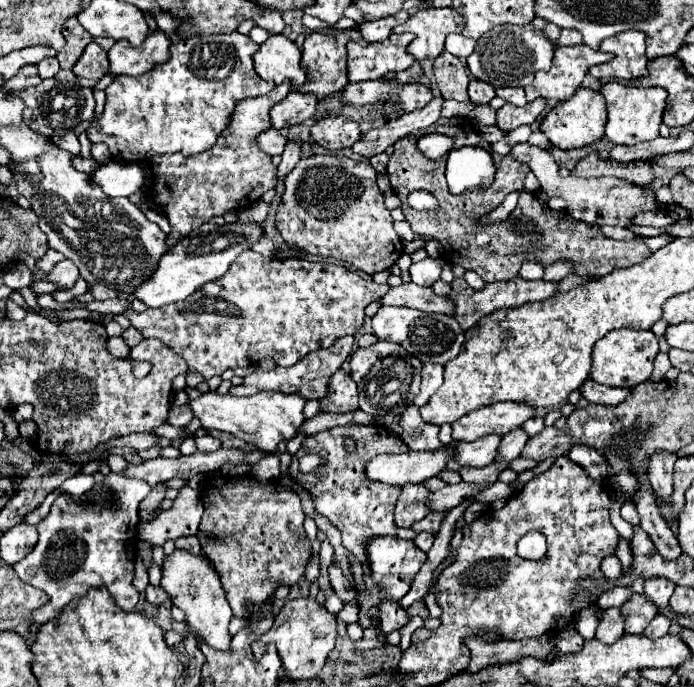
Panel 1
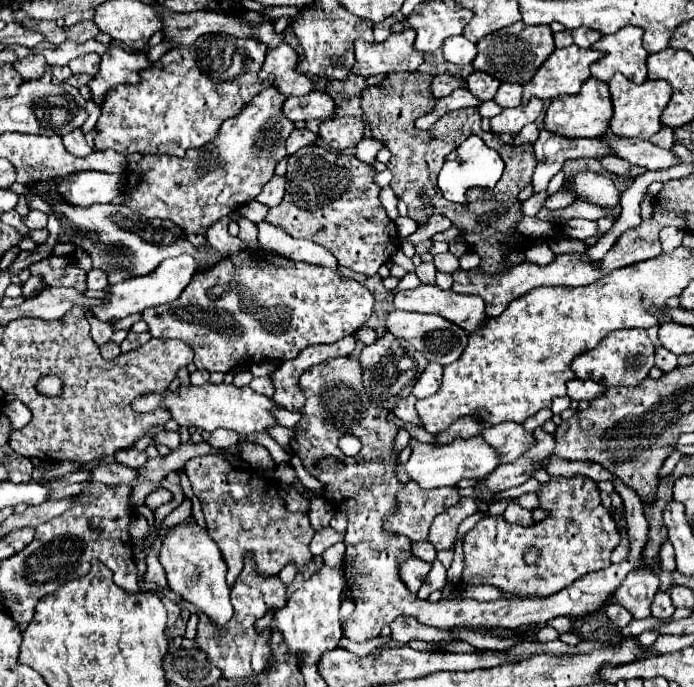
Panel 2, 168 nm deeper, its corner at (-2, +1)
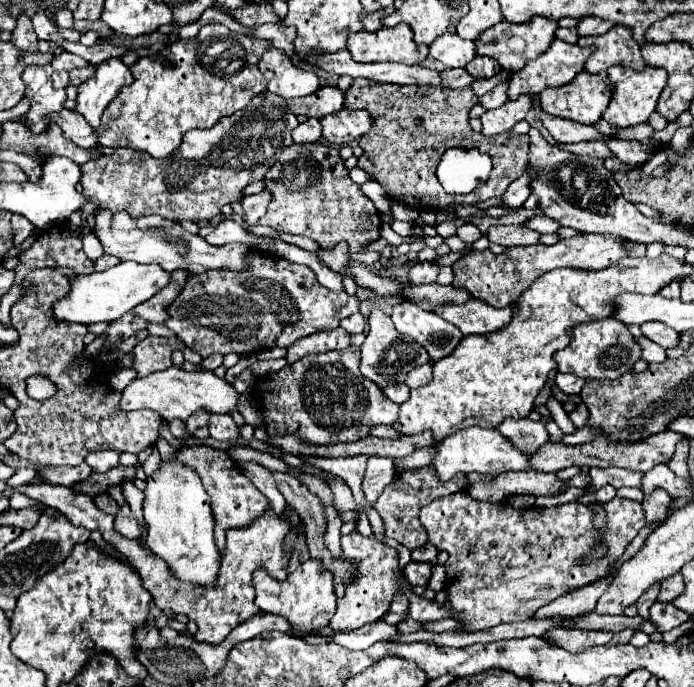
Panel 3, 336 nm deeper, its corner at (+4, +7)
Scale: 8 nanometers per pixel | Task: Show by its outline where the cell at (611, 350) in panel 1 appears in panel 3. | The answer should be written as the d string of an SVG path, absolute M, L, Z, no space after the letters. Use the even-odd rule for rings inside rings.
M608 317L586 325L576 325L572 329L570 345L562 351L556 351L554 359L560 373L572 373L582 379L616 379L624 373L630 373L640 355L642 349L628 327L620 325L620 321L616 321L614 317Z

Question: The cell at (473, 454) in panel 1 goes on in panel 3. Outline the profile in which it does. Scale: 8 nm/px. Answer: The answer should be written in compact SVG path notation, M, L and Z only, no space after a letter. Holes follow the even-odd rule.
M510 419L502 421L496 427L498 433L502 433L504 437L508 437L508 441L512 441L512 445L516 445L518 449L524 449L524 453L536 453L540 445L544 445L550 437L548 431L544 429L542 421L532 421L532 419Z

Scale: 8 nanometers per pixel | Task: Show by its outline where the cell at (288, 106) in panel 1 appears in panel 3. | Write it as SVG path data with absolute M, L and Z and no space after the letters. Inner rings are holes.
M320 87L316 93L308 97L288 99L286 103L294 115L306 115L306 117L320 119L344 107L344 93L338 87Z

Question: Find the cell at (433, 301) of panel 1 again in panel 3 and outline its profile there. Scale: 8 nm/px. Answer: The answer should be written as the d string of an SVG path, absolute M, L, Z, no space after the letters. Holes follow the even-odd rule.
M472 297L462 305L442 305L436 309L436 313L442 319L454 323L464 335L482 335L502 329L512 317L512 307L496 309L486 301Z

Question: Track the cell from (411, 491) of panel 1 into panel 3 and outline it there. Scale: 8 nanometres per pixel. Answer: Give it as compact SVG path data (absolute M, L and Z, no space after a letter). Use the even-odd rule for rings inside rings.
M422 467L422 469L414 469L414 471L406 471L406 473L398 473L394 477L392 483L388 483L382 491L382 495L378 497L378 501L374 503L374 509L380 513L382 521L384 521L384 533L386 537L398 541L400 545L408 547L408 549L416 549L420 545L424 545L428 539L426 539L426 529L422 527L420 519L418 519L418 513L424 505L432 503L434 499L438 497L444 497L444 495L452 495L452 493L458 493L462 489L466 489L466 477L462 473L458 473L456 477L452 477L452 481L446 481L446 483L440 483L436 473L432 473L430 467Z

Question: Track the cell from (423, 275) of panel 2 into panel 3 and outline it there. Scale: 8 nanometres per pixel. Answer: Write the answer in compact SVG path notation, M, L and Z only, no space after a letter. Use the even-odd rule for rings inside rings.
M416 263L408 271L408 281L414 285L424 285L424 283L434 283L438 275L438 267L432 263Z

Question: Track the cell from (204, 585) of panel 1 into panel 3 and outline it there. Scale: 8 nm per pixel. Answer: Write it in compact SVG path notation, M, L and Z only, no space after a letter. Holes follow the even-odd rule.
M176 457L162 461L160 469L146 481L144 519L148 523L148 545L168 565L170 573L194 585L216 585L222 553L214 545L214 517L210 497L200 477Z

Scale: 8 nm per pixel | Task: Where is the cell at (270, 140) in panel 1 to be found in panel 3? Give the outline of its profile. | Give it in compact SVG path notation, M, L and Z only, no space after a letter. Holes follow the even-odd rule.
M308 119L306 123L300 123L294 131L292 131L292 139L294 143L316 143L322 133L320 133L320 123L318 119Z

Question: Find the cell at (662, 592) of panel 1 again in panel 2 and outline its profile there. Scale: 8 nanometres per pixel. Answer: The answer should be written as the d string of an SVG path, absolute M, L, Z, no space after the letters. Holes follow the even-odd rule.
M668 591L656 593L656 597L654 597L654 601L652 601L652 617L668 619L668 617L672 617L672 613L674 613L674 607L672 607L672 603L670 603Z

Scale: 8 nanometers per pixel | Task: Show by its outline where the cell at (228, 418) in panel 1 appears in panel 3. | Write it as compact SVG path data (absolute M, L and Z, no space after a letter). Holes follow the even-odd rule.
M170 367L166 371L152 373L142 379L134 379L124 391L122 391L122 401L120 407L124 411L134 411L134 409L152 409L160 413L164 421L186 421L190 415L194 415L198 409L204 409L208 413L234 413L238 411L238 401L240 393L224 379L216 377L210 371L196 371L188 373L184 369Z

